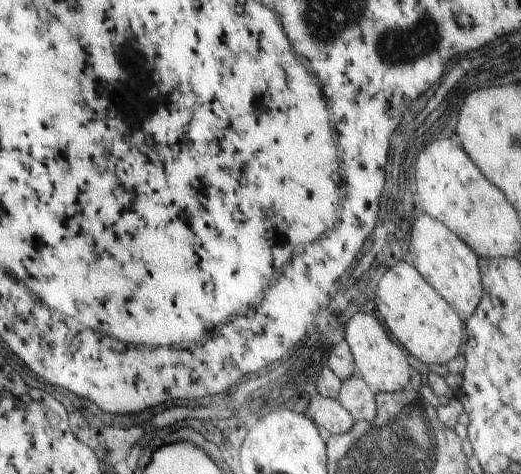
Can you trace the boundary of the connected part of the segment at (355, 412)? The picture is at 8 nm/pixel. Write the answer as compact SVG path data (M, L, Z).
M354 375L341 381L336 400L354 422L369 422L375 416L375 393Z

